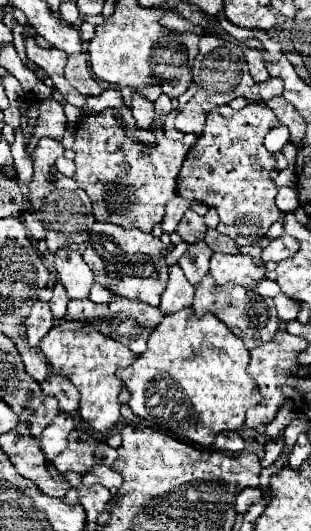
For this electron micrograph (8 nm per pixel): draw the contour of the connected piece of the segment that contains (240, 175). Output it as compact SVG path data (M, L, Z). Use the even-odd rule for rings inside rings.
M248 103L240 111L220 105L208 113L204 131L188 151L178 173L178 195L186 201L214 207L220 215L216 229L232 237L240 247L260 241L280 215L275 204L278 187L272 179L276 157L262 143L266 133L276 125L280 121L266 103ZM232 231L240 231L240 235L232 235Z

